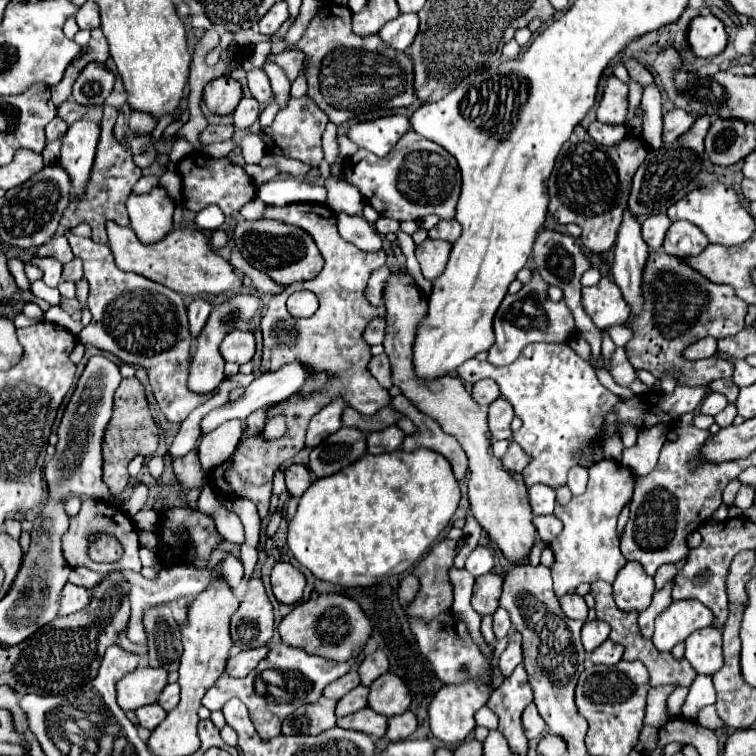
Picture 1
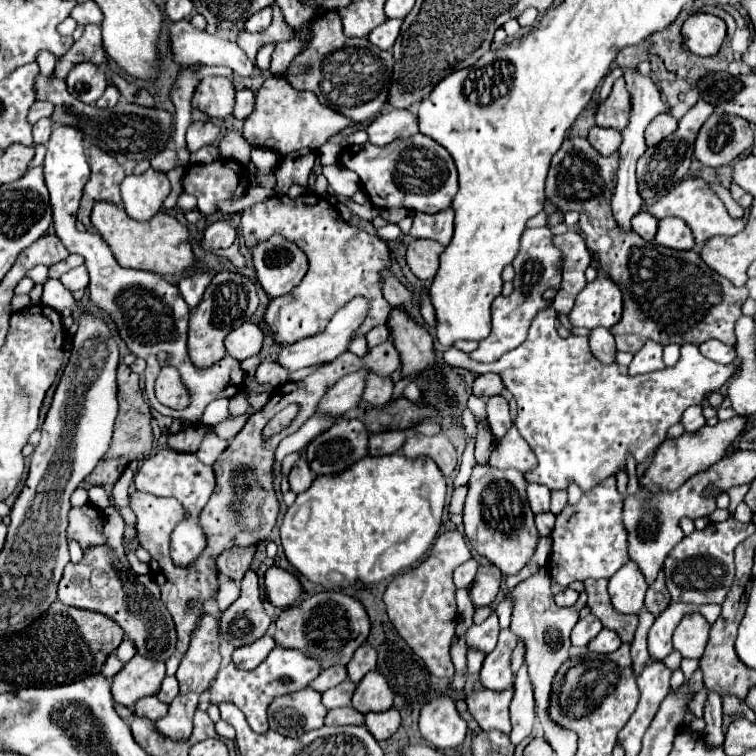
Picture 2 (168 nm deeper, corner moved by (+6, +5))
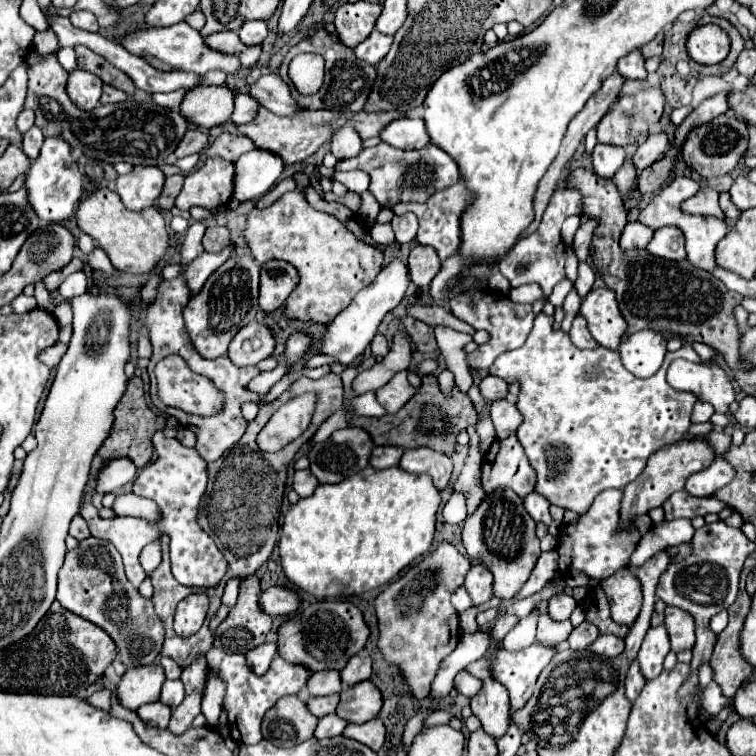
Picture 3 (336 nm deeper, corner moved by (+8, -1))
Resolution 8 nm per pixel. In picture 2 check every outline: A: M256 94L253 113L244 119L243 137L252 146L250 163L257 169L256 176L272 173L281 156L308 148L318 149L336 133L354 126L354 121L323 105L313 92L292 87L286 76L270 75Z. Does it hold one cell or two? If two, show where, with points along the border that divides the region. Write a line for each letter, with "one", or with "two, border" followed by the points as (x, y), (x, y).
A: two, border (252, 147), (271, 148), (281, 155)

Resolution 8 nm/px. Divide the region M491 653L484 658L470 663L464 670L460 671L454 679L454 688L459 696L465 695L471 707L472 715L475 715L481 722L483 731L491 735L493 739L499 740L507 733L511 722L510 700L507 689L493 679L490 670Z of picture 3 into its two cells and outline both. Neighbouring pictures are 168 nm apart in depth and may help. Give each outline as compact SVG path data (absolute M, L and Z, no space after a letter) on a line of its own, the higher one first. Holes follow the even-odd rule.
M488 653L484 658L478 659L478 661L474 661L474 663L470 663L467 667L464 667L464 670L481 679L483 683L479 693L468 699L472 715L475 715L475 717L480 720L481 727L483 731L487 732L487 735L491 735L493 739L499 740L508 731L511 722L511 710L507 689L505 689L501 683L497 682L497 680L493 679L491 676L491 657L491 653Z
M466 670L460 671L454 679L454 688L456 688L459 696L465 695L465 700L477 695L481 690L481 686L483 686L482 680Z

